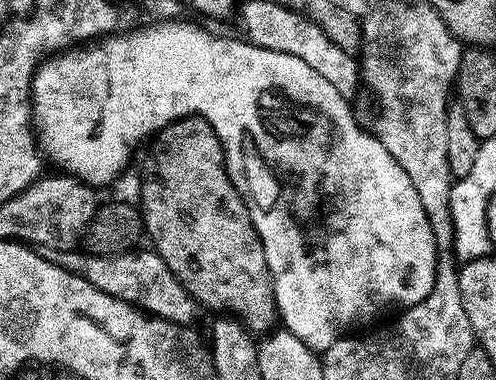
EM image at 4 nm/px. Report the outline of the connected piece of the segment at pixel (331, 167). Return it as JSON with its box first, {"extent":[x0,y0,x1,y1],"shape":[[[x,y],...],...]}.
{"extent":[28,20,438,352],"shape":[[[158,20],[153,23],[155,26],[142,26],[139,30],[132,31],[130,38],[102,36],[89,44],[66,48],[47,57],[35,69],[28,87],[32,126],[36,131],[36,142],[41,153],[49,161],[51,158],[62,169],[59,171],[63,175],[76,177],[92,187],[102,187],[108,185],[129,164],[134,149],[142,141],[145,143],[147,139],[178,118],[191,116],[203,118],[208,120],[208,124],[212,124],[216,136],[222,141],[222,151],[226,154],[226,171],[236,192],[246,201],[250,219],[262,241],[270,278],[274,282],[277,317],[281,325],[291,330],[300,340],[304,340],[308,348],[312,348],[315,352],[324,352],[329,346],[336,344],[338,338],[349,335],[353,331],[350,330],[353,326],[372,321],[381,312],[382,306],[405,308],[424,300],[424,296],[432,292],[438,267],[438,249],[434,243],[432,228],[428,224],[428,216],[424,212],[424,204],[420,204],[420,196],[416,196],[416,188],[412,188],[412,180],[408,180],[408,172],[400,168],[392,152],[388,152],[388,148],[384,148],[384,144],[380,144],[380,140],[374,137],[367,127],[365,130],[354,119],[354,114],[346,103],[349,102],[347,95],[332,88],[332,84],[328,84],[328,80],[324,80],[324,76],[320,76],[316,68],[308,68],[308,64],[304,64],[304,60],[296,56],[265,50],[245,40],[237,42],[234,38],[221,38],[220,35],[213,34],[202,26],[194,30],[193,24],[186,21]]]}

